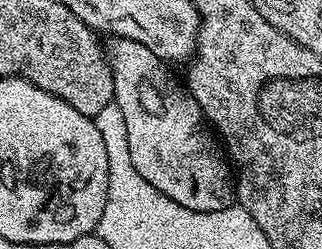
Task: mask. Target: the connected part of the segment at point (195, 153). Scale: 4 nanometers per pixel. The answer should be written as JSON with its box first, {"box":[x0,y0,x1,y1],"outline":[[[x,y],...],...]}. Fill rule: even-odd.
{"box":[106,35,233,213],"outline":[[[117,35],[107,40],[106,54],[114,77],[114,101],[126,121],[134,169],[180,207],[214,213],[233,206],[233,168],[187,86],[172,76],[171,66],[150,53],[146,45]]]}

